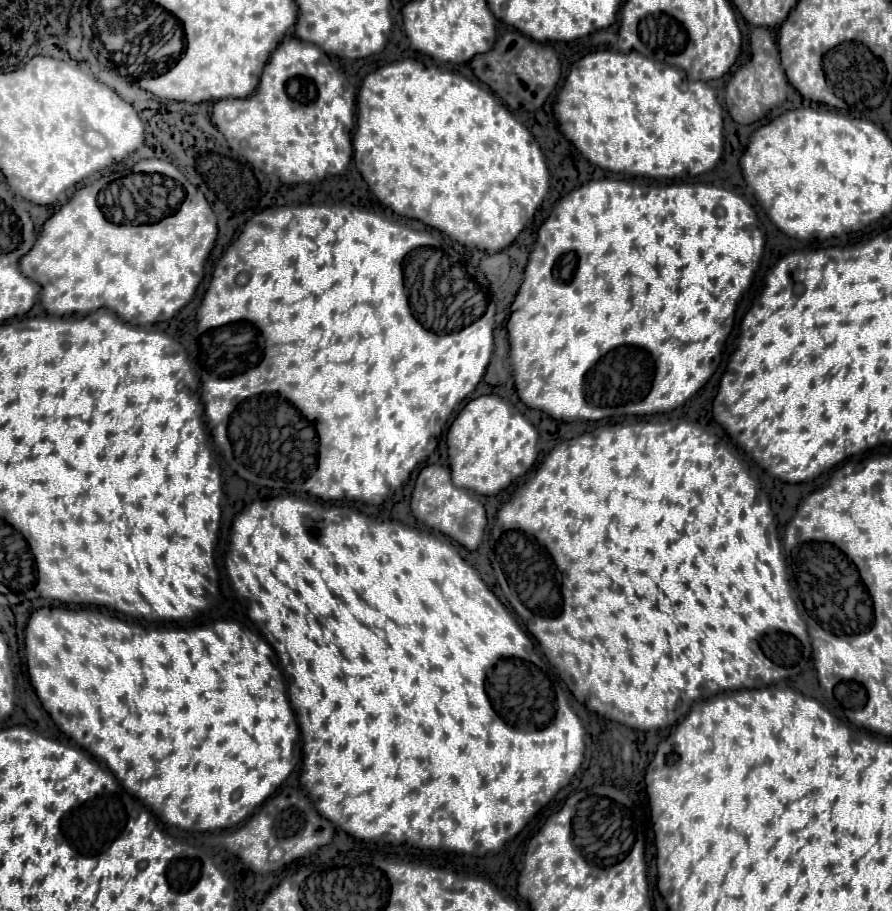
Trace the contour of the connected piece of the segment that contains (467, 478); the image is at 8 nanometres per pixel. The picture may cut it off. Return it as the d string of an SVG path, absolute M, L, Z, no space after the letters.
M500 396L470 400L448 430L448 458L456 486L482 496L496 496L514 480L528 474L538 450L536 430Z

